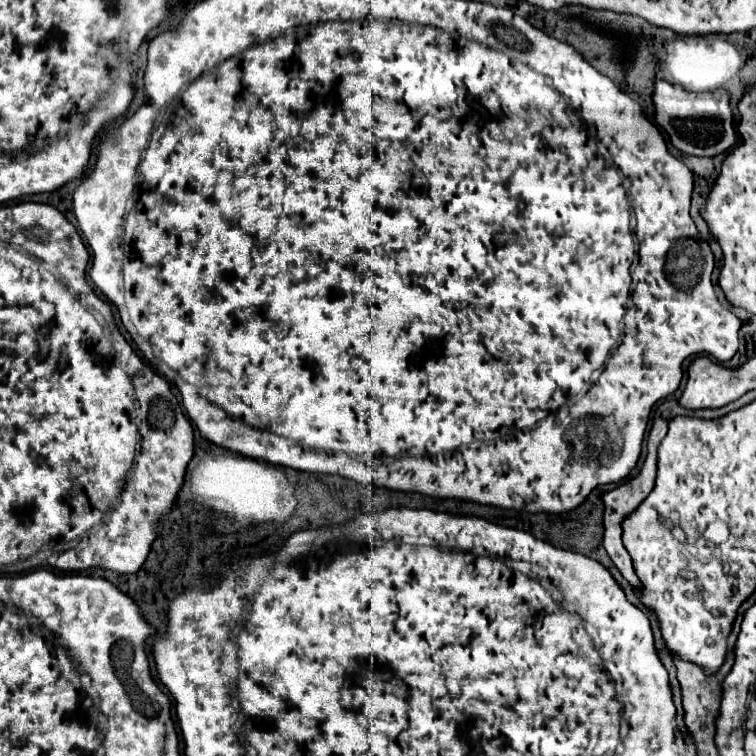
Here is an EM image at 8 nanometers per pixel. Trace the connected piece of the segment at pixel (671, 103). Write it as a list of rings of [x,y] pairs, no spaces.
[[[657,82],[653,102],[657,108],[655,124],[669,134],[671,144],[691,156],[719,156],[725,150],[731,150],[737,140],[737,120],[731,108],[731,92],[721,88],[721,92],[685,92],[669,82]]]

